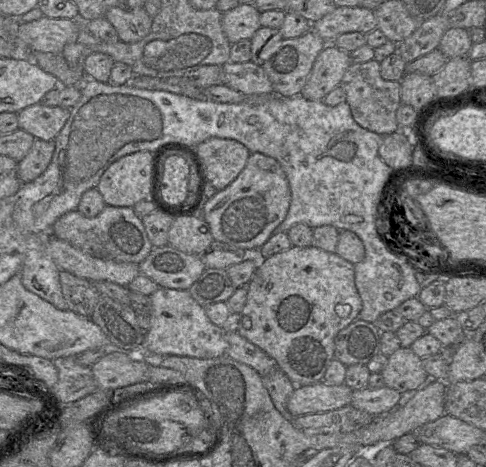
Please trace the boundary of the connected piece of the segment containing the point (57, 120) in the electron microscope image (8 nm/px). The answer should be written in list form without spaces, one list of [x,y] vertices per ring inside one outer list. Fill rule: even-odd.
[[[40,103],[28,106],[18,113],[19,128],[35,139],[54,140],[70,116],[70,109],[45,106]]]

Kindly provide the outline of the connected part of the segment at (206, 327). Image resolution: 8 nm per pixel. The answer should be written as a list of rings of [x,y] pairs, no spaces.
[[[160,287],[149,295],[149,298],[150,328],[143,341],[146,350],[156,354],[198,359],[217,358],[226,354],[227,341],[224,329],[209,320],[204,307],[194,300],[188,290]]]

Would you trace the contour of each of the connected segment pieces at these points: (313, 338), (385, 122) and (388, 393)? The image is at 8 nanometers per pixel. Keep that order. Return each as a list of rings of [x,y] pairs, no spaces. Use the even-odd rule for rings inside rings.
[[[292,245],[266,259],[259,259],[256,272],[247,285],[247,300],[236,331],[275,359],[296,386],[322,381],[334,358],[336,335],[356,320],[362,309],[362,300],[354,280],[354,264],[335,252],[327,252],[315,245]]]
[[[372,59],[365,63],[352,63],[347,69],[341,86],[346,92],[346,102],[354,120],[363,128],[382,136],[399,131],[396,112],[401,101],[401,82],[387,81],[381,76],[380,63]]]
[[[366,387],[353,390],[351,405],[372,415],[384,415],[393,410],[401,400],[403,394],[390,387]]]

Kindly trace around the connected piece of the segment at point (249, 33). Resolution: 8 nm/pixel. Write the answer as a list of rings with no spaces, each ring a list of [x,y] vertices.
[[[240,3],[222,15],[222,27],[228,41],[233,44],[242,39],[251,39],[261,27],[261,12],[253,3]]]

